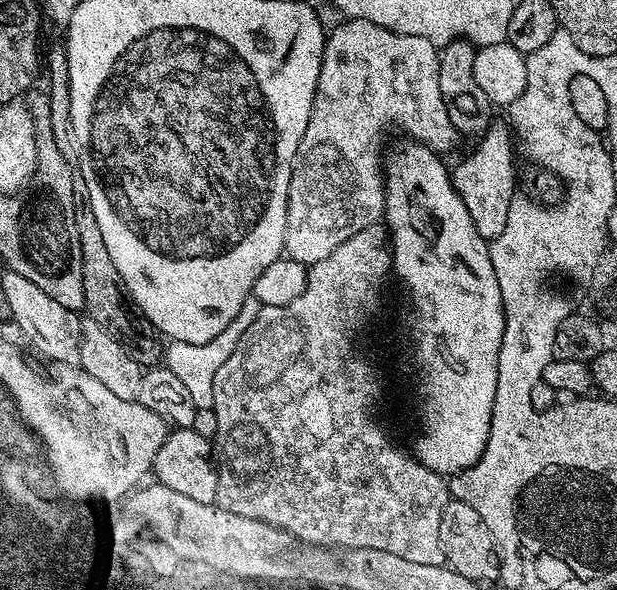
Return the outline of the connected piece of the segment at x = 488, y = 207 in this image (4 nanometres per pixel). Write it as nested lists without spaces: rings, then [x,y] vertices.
[[[495,120],[490,128],[481,134],[474,154],[464,158],[452,169],[454,189],[460,195],[460,199],[464,199],[464,207],[468,207],[472,223],[476,223],[476,231],[480,231],[480,235],[487,239],[493,239],[496,235],[500,235],[500,231],[504,231],[504,226],[508,224],[508,207],[512,207],[512,199],[516,195],[514,189],[516,141],[512,136],[511,126],[505,120],[502,121]]]

